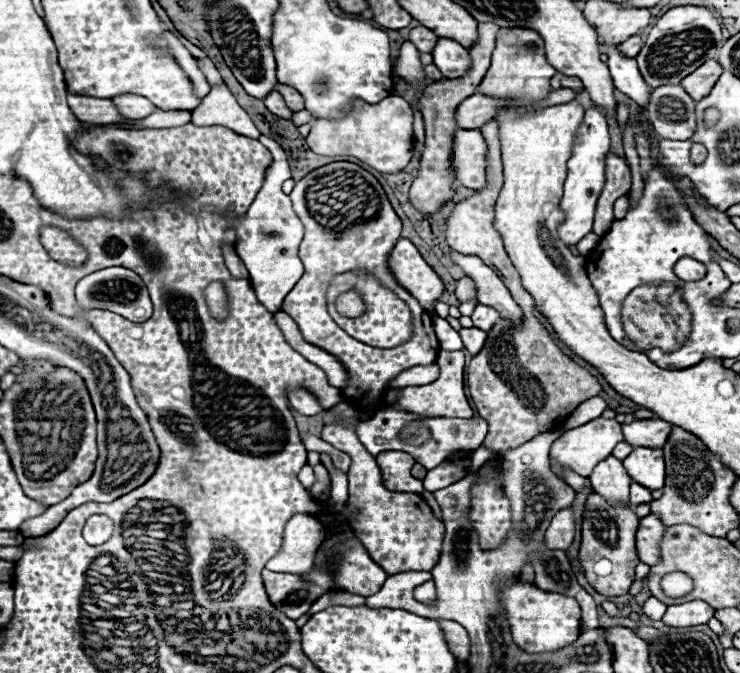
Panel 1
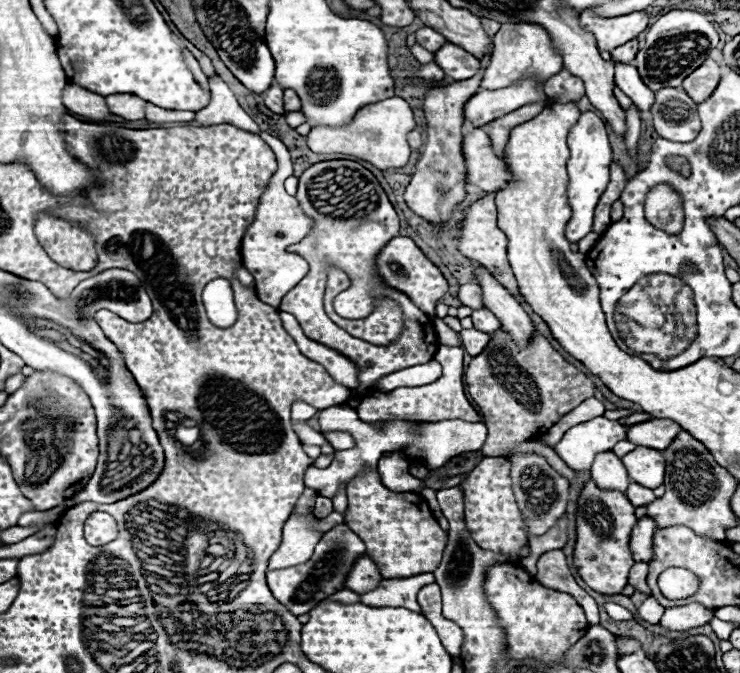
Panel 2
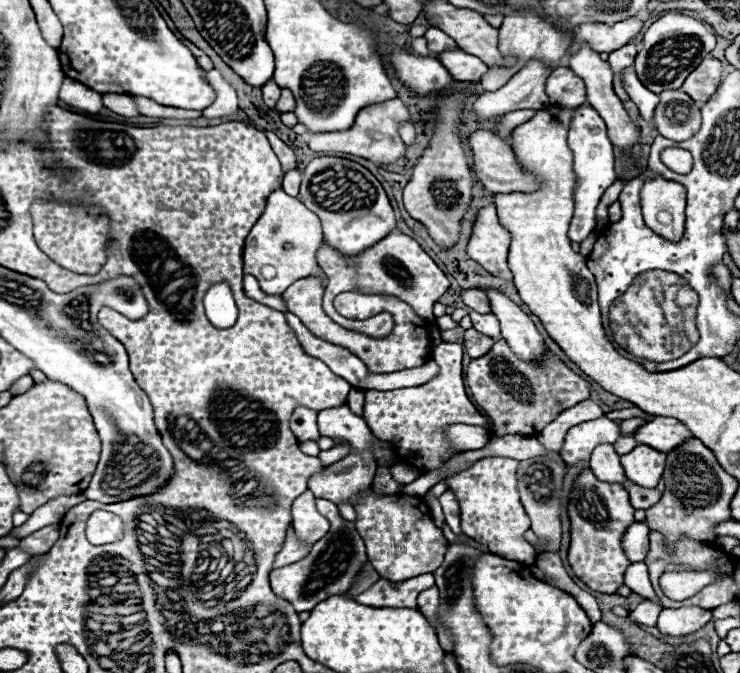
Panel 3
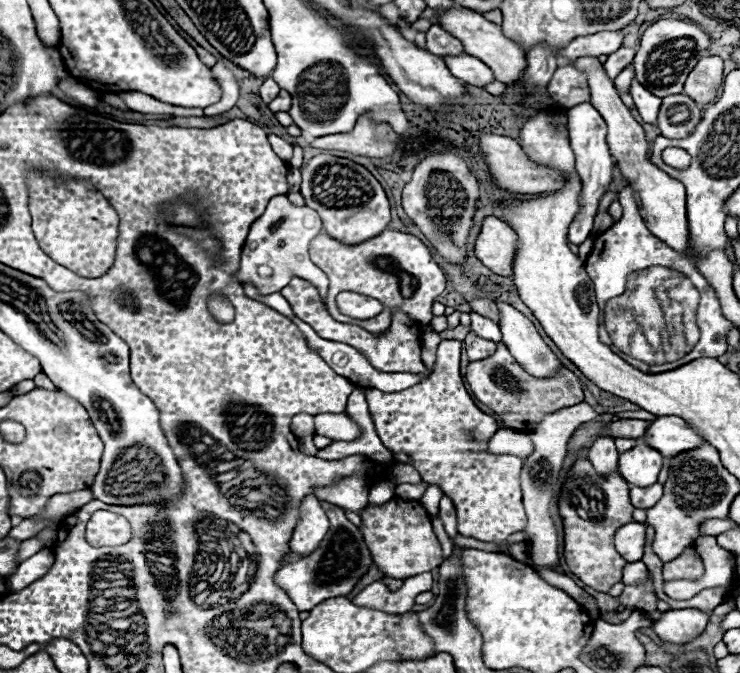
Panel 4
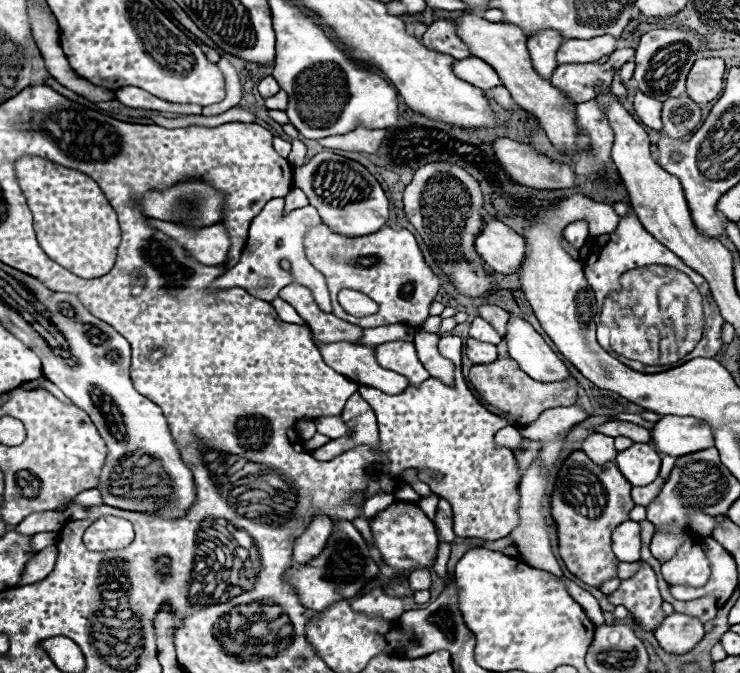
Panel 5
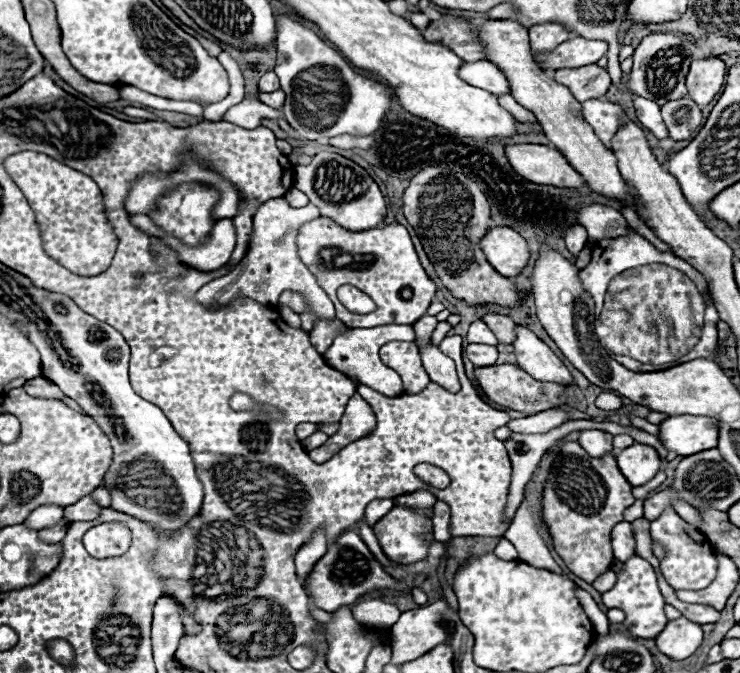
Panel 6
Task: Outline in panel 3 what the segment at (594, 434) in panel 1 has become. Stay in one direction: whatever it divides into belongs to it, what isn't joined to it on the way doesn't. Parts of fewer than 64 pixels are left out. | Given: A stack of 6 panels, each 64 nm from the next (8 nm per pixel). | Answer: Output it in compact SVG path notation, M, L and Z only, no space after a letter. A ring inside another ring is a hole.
M600 416L570 428L570 432L564 438L560 456L568 466L588 466L590 454L596 446L614 444L620 436L620 426L614 420Z

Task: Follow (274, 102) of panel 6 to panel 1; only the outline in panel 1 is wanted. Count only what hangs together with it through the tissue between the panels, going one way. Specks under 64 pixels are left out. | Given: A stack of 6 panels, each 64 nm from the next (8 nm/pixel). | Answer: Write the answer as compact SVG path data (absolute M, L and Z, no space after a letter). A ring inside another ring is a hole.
M278 86L276 88L282 96L284 96L284 100L286 100L286 104L288 104L288 108L292 108L294 112L298 112L298 110L302 110L304 108L304 98L300 96L300 92L296 92L294 88L290 88L290 86Z

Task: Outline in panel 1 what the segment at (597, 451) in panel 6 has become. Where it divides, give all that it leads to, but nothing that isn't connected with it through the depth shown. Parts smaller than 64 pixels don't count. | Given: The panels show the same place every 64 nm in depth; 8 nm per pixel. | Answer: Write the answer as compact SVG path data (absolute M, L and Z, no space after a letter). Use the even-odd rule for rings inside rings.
M608 456L594 468L590 482L592 482L592 488L596 494L608 498L608 504L612 504L612 506L622 504L626 508L632 508L632 504L628 504L630 476L628 476L626 468L622 466L622 462L616 460L614 456Z

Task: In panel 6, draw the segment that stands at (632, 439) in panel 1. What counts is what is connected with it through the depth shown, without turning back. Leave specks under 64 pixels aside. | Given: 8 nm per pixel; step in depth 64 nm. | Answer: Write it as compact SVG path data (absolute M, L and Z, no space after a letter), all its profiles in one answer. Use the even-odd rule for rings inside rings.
M668 416L658 428L662 446L678 456L692 456L718 444L716 420L706 416Z

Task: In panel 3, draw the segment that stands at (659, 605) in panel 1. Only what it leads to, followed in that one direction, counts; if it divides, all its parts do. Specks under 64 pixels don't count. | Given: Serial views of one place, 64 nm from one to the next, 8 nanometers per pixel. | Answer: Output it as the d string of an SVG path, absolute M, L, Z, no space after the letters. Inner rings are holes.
M644 600L636 610L630 612L628 618L630 618L634 624L654 626L656 620L658 620L658 616L660 616L660 612L662 612L662 606L658 606L658 604L652 602L652 600Z

